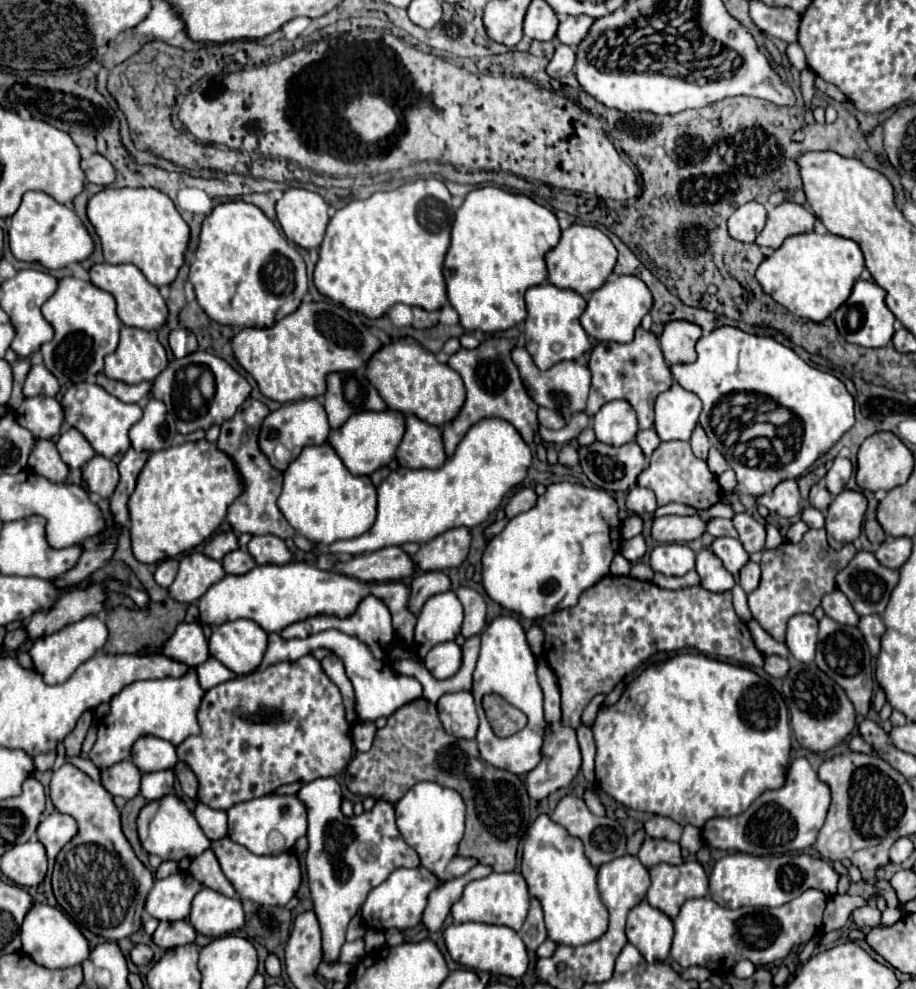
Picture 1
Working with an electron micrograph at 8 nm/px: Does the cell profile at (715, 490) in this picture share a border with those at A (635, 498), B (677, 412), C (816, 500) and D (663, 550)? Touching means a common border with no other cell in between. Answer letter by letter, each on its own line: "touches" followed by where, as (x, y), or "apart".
A: touches (652, 490)
B: touches (676, 440)
C: apart
D: apart

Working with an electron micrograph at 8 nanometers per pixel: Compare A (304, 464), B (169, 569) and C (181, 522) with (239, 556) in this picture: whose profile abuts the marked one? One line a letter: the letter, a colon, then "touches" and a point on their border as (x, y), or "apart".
A: apart
B: apart
C: apart

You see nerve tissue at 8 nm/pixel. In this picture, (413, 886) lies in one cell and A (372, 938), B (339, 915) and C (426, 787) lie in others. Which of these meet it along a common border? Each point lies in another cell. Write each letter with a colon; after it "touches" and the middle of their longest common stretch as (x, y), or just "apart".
A: touches (375, 930)
B: touches (384, 880)
C: touches (431, 872)

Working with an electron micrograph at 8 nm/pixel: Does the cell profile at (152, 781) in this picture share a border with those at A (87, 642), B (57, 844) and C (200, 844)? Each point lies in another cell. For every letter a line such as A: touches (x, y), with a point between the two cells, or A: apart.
A: apart
B: apart
C: touches (162, 796)

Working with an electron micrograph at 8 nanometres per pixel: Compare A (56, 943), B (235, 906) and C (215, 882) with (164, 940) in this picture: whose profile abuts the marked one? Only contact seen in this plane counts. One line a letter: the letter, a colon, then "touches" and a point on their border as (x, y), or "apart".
A: apart
B: touches (192, 926)
C: apart

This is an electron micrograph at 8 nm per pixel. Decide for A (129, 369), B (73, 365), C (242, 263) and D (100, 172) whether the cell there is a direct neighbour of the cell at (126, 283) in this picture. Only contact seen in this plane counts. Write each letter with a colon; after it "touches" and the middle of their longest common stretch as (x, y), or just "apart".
A: touches (138, 327)
B: touches (110, 294)
C: apart
D: apart

